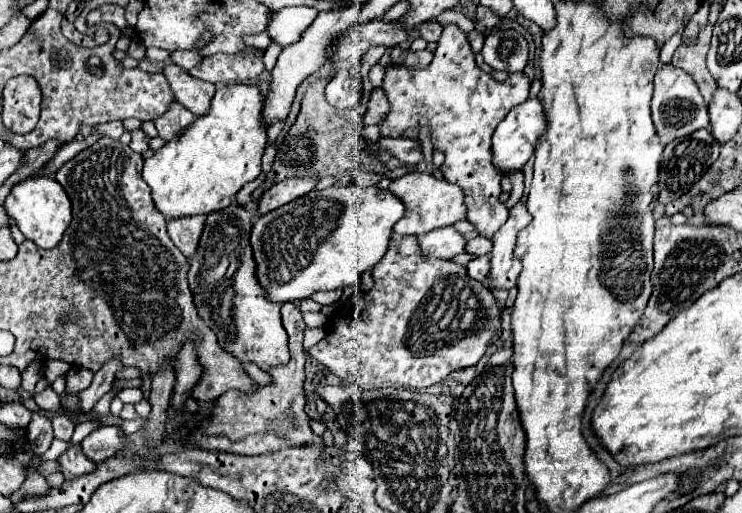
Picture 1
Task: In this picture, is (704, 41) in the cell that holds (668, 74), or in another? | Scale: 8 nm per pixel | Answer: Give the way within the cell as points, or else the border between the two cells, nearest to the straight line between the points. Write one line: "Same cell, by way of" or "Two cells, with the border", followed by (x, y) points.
Two cells, with the border (671, 64), (675, 65), (675, 67), (680, 67), (693, 78), (706, 106), (708, 106)

